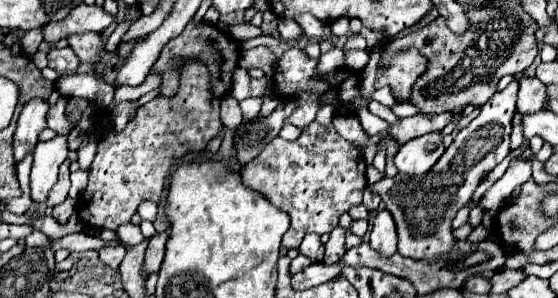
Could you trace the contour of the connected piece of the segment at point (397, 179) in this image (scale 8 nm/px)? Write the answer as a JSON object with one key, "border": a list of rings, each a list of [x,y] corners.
{"border":[[[519,76],[501,92],[497,92],[485,106],[481,114],[471,120],[453,140],[453,144],[443,152],[437,164],[425,176],[397,174],[393,178],[383,178],[373,184],[373,192],[381,196],[387,210],[393,214],[399,232],[399,254],[415,260],[435,260],[449,252],[455,244],[451,234],[451,220],[457,210],[471,202],[475,188],[507,154],[511,120],[515,114]]]}

